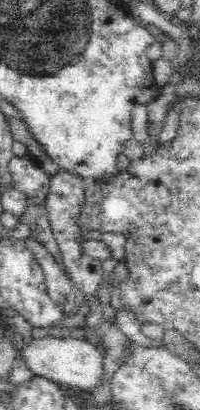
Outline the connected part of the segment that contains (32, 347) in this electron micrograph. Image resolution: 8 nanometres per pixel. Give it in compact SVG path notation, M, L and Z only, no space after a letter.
M67 333L63 337L55 338L47 335L42 338L32 338L27 344L19 342L16 354L23 357L25 366L33 371L33 376L40 376L56 382L62 387L75 386L90 393L99 386L103 378L103 350L92 337L85 339L72 338Z

